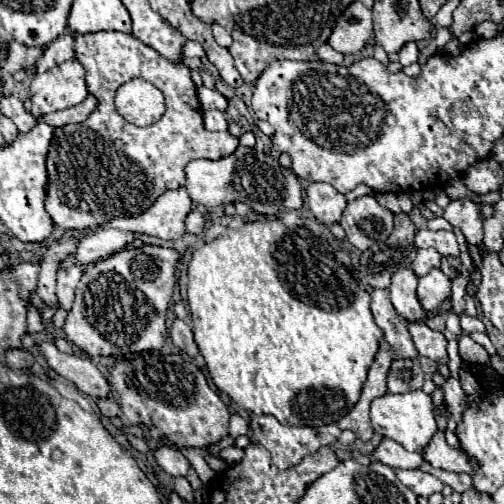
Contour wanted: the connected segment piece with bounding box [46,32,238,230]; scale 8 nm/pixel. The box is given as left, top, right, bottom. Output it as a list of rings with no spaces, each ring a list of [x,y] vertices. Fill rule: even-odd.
[[[94,32],[82,34],[74,38],[76,42],[76,60],[86,70],[86,86],[88,92],[98,100],[96,110],[82,124],[66,124],[62,128],[54,128],[54,138],[48,152],[48,196],[46,210],[52,216],[54,224],[64,230],[88,230],[106,224],[116,216],[136,216],[148,210],[160,194],[170,188],[180,188],[186,184],[184,166],[196,158],[212,158],[218,160],[222,156],[232,154],[238,148],[238,138],[230,132],[210,132],[202,120],[202,108],[196,104],[198,94],[196,86],[190,78],[190,70],[182,64],[170,64],[166,58],[156,54],[150,46],[142,44],[130,34],[124,32]],[[132,78],[144,78],[156,84],[166,96],[166,112],[164,116],[146,128],[138,128],[126,122],[118,110],[114,108],[114,94],[118,86]]]

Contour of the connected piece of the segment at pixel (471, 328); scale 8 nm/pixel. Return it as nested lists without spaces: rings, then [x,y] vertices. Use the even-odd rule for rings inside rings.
[[[466,314],[460,316],[460,324],[462,324],[462,330],[464,330],[466,334],[472,334],[472,332],[486,332],[486,326],[484,326],[482,320],[470,318],[470,316],[466,316]]]

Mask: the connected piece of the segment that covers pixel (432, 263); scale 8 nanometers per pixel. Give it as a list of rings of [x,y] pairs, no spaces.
[[[434,248],[418,250],[418,254],[416,254],[414,262],[412,262],[412,270],[414,270],[416,276],[424,276],[432,268],[438,268],[438,266],[440,266],[440,254]]]

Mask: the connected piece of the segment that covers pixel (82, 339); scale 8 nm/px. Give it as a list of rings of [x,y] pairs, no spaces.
[[[140,246],[130,250],[124,248],[100,262],[90,264],[76,286],[74,308],[70,310],[64,324],[66,338],[74,342],[78,348],[82,348],[84,352],[88,352],[90,356],[128,356],[132,352],[160,350],[168,334],[166,318],[174,294],[174,284],[176,284],[174,272],[178,260],[180,254],[174,248]]]

